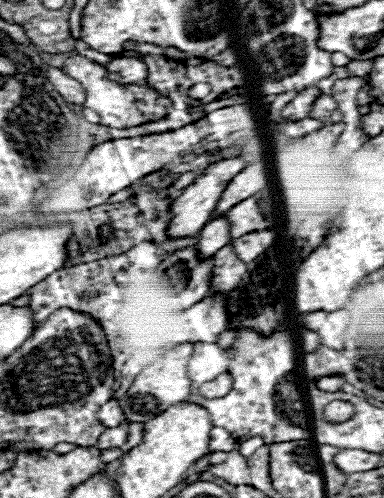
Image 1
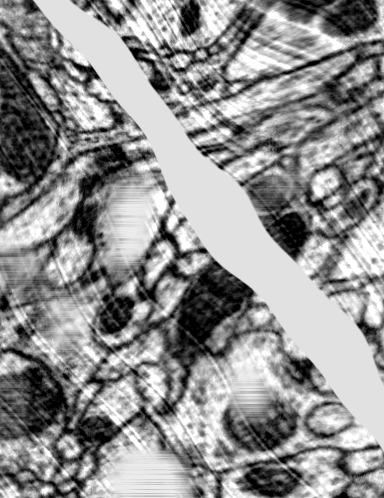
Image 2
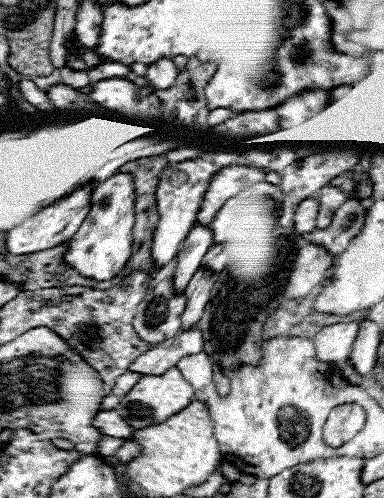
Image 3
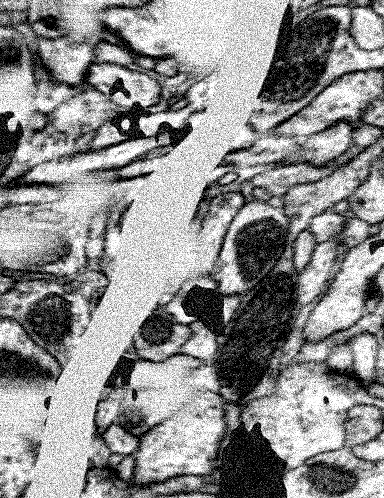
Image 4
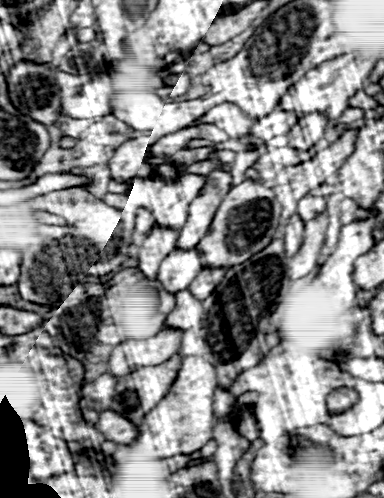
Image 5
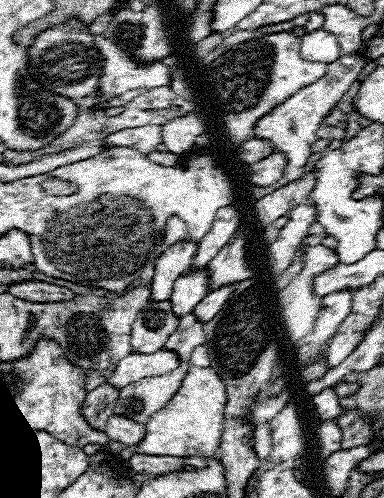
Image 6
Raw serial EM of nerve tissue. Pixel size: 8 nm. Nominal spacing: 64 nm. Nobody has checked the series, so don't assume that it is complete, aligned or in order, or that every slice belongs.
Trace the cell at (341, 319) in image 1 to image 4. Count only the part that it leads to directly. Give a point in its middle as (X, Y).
(365, 348)

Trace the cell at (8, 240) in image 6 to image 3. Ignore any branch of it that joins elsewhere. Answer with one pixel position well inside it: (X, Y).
(47, 229)

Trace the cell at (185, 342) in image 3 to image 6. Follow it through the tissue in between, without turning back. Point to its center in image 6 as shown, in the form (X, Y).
(138, 366)

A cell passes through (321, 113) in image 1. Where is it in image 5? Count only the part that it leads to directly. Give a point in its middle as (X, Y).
(364, 101)

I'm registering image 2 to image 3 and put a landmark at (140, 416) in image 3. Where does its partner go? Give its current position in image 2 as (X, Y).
(94, 436)

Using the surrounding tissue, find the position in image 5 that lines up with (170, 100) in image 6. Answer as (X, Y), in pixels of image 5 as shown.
(119, 130)

